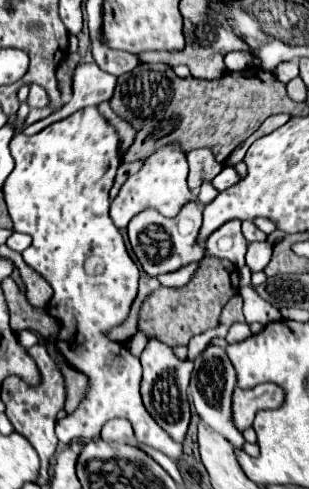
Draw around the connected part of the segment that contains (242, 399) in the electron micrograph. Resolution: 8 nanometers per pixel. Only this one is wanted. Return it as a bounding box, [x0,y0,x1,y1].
[233,384,283,432]

